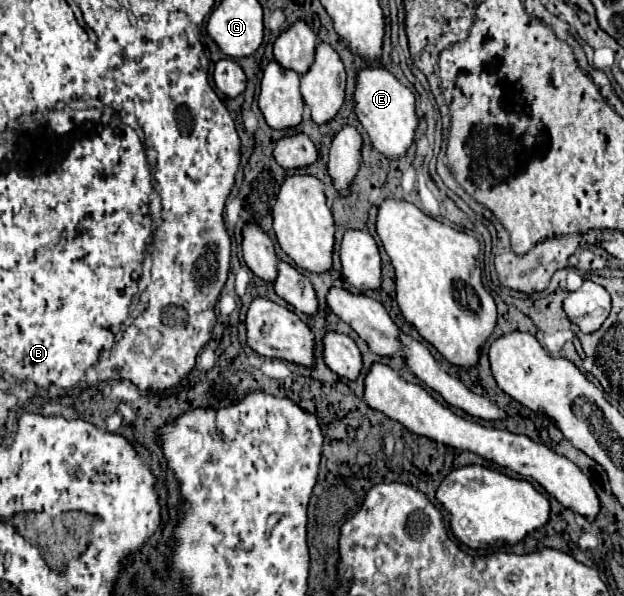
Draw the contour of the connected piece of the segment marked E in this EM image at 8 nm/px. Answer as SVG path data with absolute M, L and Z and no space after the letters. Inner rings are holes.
M364 67L358 71L356 89L354 89L354 111L358 121L370 135L372 145L380 153L384 153L384 157L398 159L406 155L406 149L414 143L414 133L418 127L414 95L388 69Z

